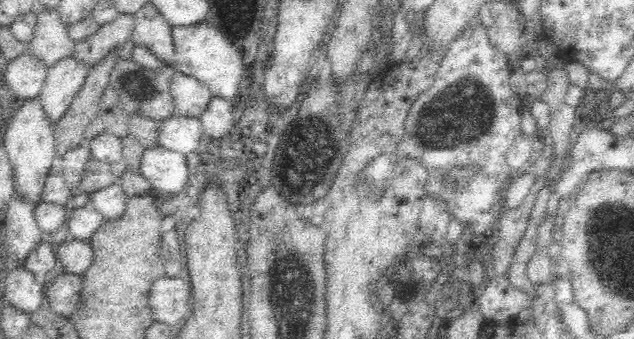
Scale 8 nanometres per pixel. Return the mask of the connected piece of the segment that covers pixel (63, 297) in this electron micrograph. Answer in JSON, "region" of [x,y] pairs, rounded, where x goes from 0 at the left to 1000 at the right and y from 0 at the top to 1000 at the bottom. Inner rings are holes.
{"region":[[[107,799],[74,823],[71,867],[85,920],[109,932],[118,917],[128,882],[129,829],[126,808]]]}

